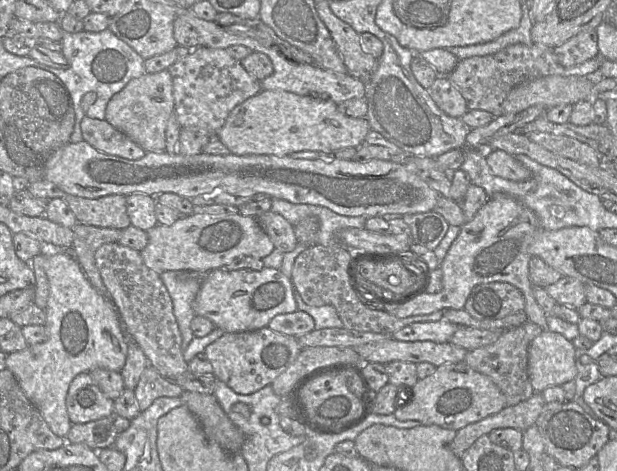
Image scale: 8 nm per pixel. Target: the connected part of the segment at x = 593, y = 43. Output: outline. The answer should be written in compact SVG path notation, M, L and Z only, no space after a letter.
M596 29L571 37L553 48L557 61L564 67L573 67L599 55Z

